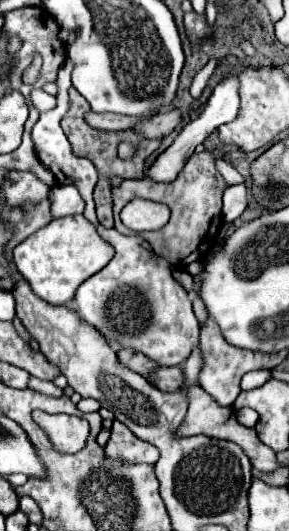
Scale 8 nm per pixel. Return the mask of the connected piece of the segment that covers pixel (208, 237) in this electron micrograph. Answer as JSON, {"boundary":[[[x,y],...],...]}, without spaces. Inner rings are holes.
{"boundary":[[[210,152],[194,154],[186,162],[184,170],[178,174],[178,178],[174,182],[156,183],[149,178],[122,180],[122,184],[114,188],[114,228],[120,234],[130,234],[130,230],[126,226],[122,226],[118,214],[132,198],[144,198],[144,200],[162,202],[162,204],[170,206],[172,216],[170,216],[168,224],[158,232],[140,232],[140,236],[150,242],[156,256],[166,258],[170,264],[186,266],[194,260],[204,258],[210,252],[210,248],[216,244],[218,228],[222,224],[222,214],[220,214],[222,212],[222,192],[226,190],[226,186],[228,184],[218,174],[218,170],[214,166],[214,156]]]}

